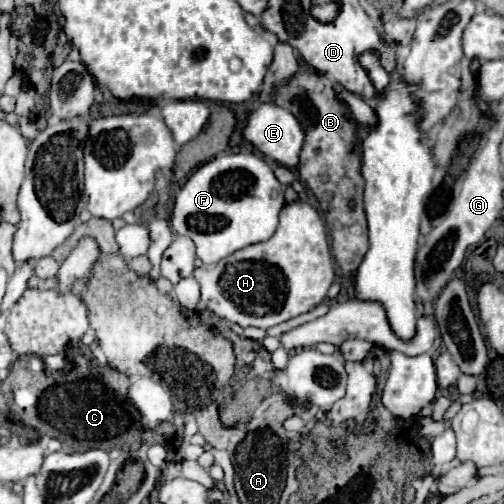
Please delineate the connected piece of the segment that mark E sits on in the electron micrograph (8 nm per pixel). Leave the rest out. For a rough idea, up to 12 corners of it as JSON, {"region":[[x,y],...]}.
{"region":[[258,102],[244,140],[286,168],[298,166],[302,126]]}

